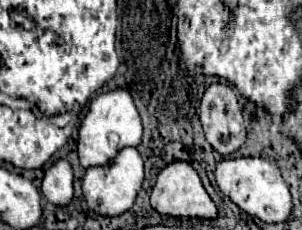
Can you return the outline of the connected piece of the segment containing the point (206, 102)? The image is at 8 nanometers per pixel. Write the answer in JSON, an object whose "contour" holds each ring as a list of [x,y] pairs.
{"contour":[[[212,83],[206,87],[200,103],[200,123],[208,143],[220,155],[234,153],[246,139],[236,93],[226,83]]]}

